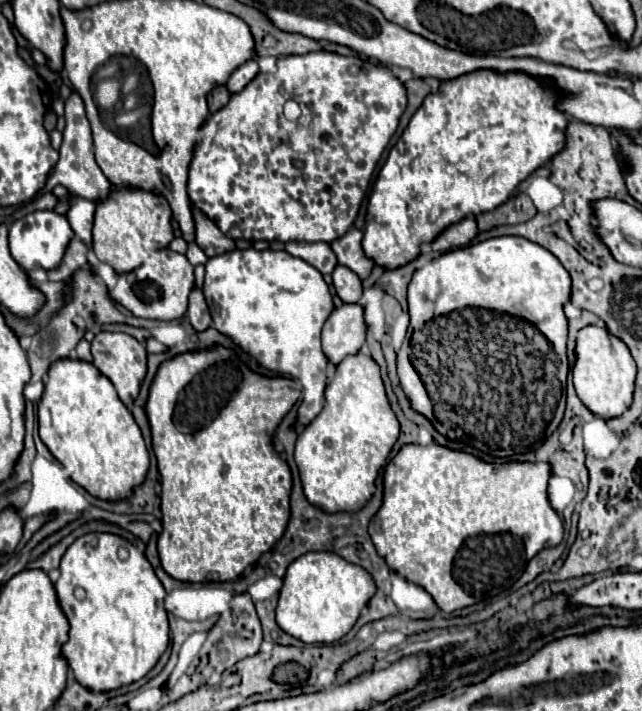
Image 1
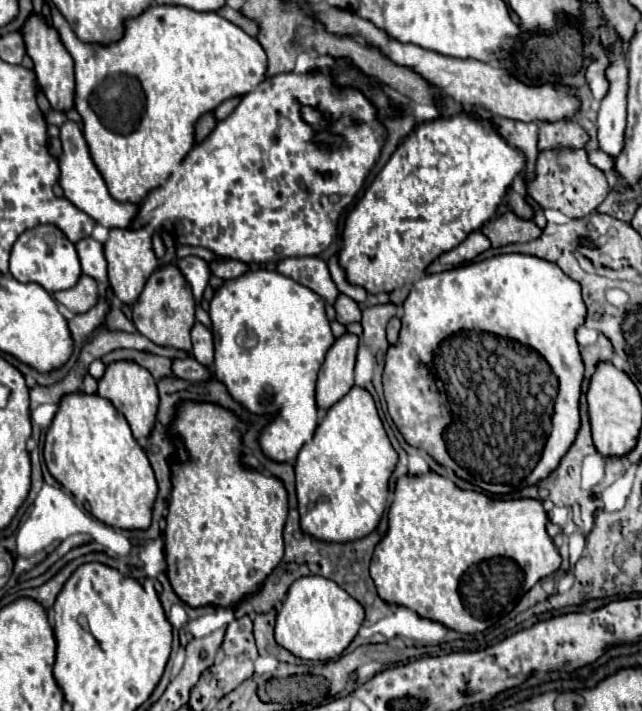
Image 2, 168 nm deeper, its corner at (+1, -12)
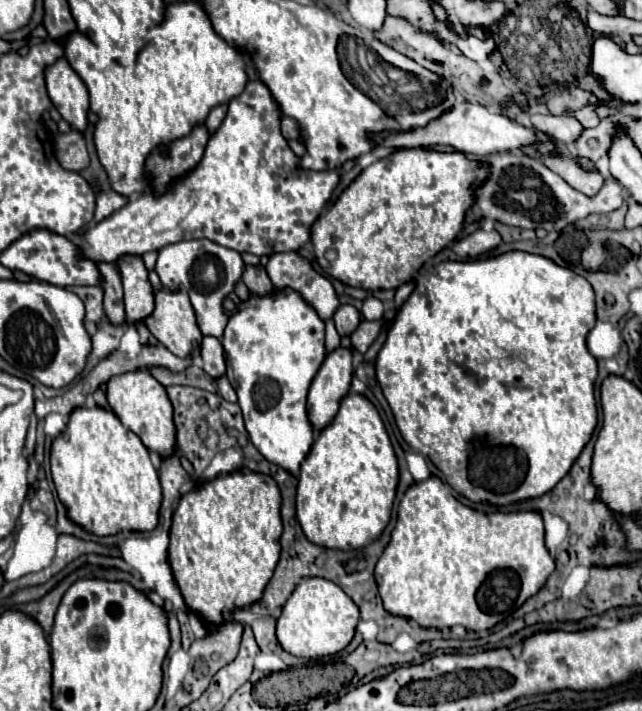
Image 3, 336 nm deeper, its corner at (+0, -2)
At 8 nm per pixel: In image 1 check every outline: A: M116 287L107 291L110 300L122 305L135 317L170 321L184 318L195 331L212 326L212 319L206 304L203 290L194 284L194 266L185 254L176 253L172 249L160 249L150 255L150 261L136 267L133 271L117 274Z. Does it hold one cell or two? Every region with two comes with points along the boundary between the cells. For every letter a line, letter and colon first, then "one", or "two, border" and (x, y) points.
A: two, border (195, 286), (188, 294), (185, 317)

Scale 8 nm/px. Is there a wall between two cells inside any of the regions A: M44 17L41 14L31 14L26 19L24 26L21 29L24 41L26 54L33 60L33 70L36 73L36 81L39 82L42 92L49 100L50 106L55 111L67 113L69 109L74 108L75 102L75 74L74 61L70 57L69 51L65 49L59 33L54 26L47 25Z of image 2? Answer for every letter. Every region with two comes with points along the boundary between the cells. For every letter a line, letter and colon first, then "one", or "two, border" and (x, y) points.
A: one

